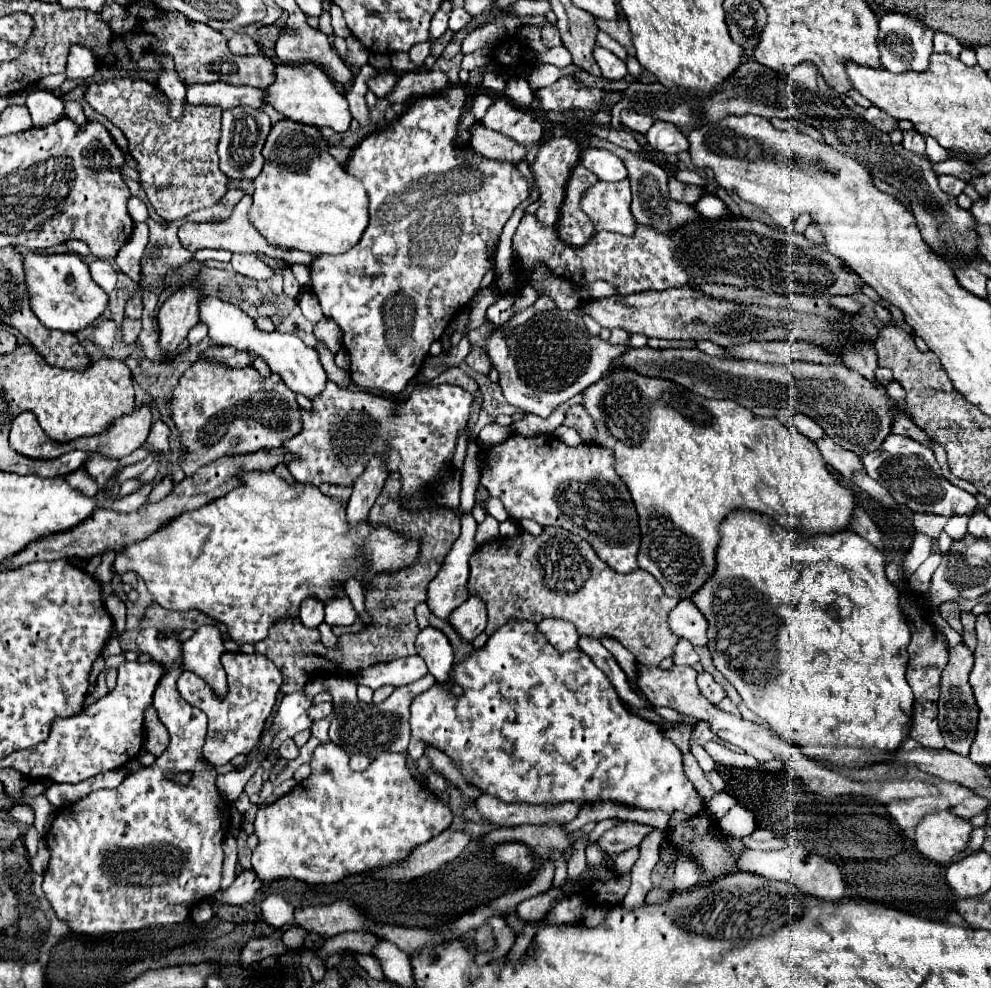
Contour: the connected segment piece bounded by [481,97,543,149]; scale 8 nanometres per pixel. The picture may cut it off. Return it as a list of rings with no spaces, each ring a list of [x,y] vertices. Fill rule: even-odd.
[[[499,97],[485,113],[485,119],[481,121],[487,129],[501,131],[503,135],[515,139],[517,143],[525,143],[527,149],[533,147],[535,141],[541,141],[543,127],[541,123],[527,111],[517,109],[515,105],[507,103],[507,99]]]

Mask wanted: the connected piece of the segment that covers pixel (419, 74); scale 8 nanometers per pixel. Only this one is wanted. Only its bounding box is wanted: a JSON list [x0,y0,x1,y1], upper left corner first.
[385,71,449,103]

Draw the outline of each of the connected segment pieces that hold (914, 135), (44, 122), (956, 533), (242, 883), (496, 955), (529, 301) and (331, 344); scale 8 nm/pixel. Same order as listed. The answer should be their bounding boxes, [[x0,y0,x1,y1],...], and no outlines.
[[901,131,925,153],[27,89,63,127],[945,515,969,539],[211,871,263,905],[477,915,513,965],[514,284,538,314],[313,318,343,355]]

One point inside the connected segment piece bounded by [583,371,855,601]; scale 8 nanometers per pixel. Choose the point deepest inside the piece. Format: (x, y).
(688, 462)

